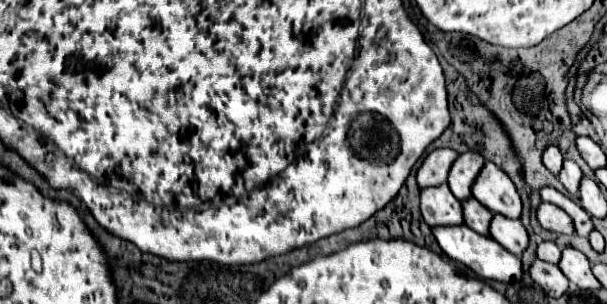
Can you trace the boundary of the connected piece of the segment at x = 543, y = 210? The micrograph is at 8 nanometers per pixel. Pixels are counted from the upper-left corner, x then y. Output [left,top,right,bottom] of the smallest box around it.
[537,202,573,234]

